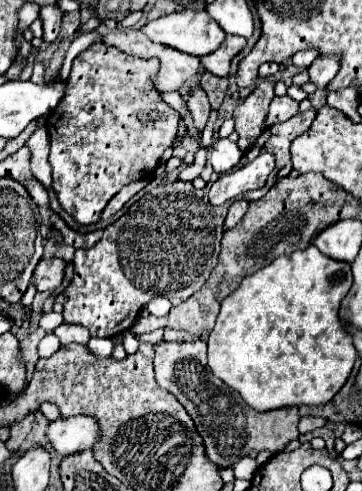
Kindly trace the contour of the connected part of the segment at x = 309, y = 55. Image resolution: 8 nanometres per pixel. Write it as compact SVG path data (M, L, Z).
M302 50L302 52L296 52L294 56L290 56L290 64L308 68L316 58L318 58L318 50Z

